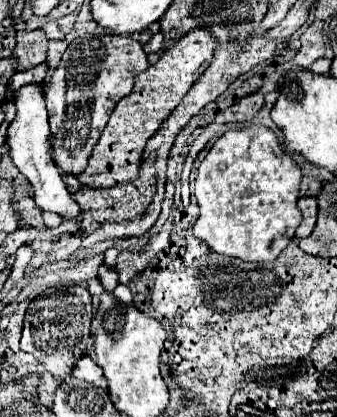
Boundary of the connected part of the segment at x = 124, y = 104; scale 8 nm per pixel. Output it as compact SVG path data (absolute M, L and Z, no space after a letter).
M193 29L185 33L173 47L163 51L161 59L145 73L141 73L141 77L137 77L133 93L123 97L113 109L113 115L89 157L87 169L79 175L79 181L85 187L113 187L121 183L131 183L139 177L147 141L155 135L167 115L181 103L191 85L209 67L215 47L217 39L213 37L211 29Z

